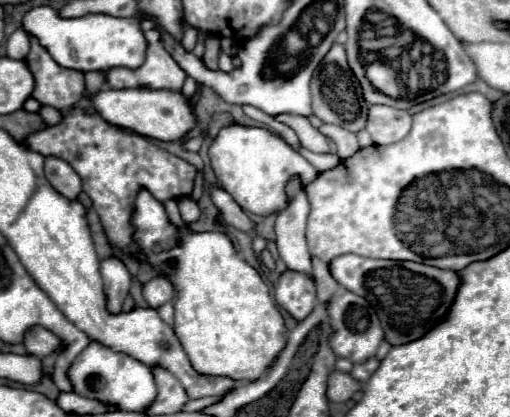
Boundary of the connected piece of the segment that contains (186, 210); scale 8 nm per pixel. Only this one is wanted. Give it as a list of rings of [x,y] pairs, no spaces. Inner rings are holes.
[[[188,196],[180,198],[180,200],[178,200],[178,206],[180,206],[182,220],[184,220],[186,224],[198,220],[198,216],[200,216],[200,208],[198,208],[198,204],[196,204],[192,198],[188,198]]]

